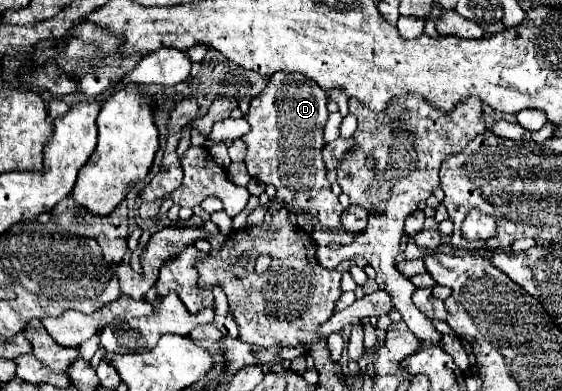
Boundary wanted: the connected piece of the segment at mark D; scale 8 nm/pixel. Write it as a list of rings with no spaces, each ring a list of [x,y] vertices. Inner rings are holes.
[[[276,72],[266,88],[250,100],[250,110],[246,112],[244,118],[250,124],[250,132],[242,136],[248,152],[246,152],[246,168],[252,178],[260,180],[262,184],[272,184],[276,186],[278,202],[284,202],[292,206],[296,212],[306,212],[314,216],[326,230],[338,228],[340,226],[340,214],[344,208],[338,202],[338,196],[330,192],[330,184],[326,180],[326,166],[322,160],[322,148],[324,148],[324,126],[328,120],[328,110],[326,110],[328,94],[310,78],[304,74],[286,74],[286,72]]]

